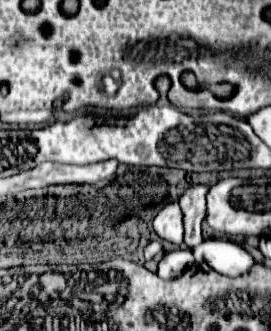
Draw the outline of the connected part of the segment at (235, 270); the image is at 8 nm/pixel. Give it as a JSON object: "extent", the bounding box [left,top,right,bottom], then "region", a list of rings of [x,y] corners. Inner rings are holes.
{"extent":[200,240,252,276],"region":[[[204,240],[200,246],[200,256],[216,272],[224,276],[242,276],[252,268],[252,256],[246,248],[230,240]]]}

